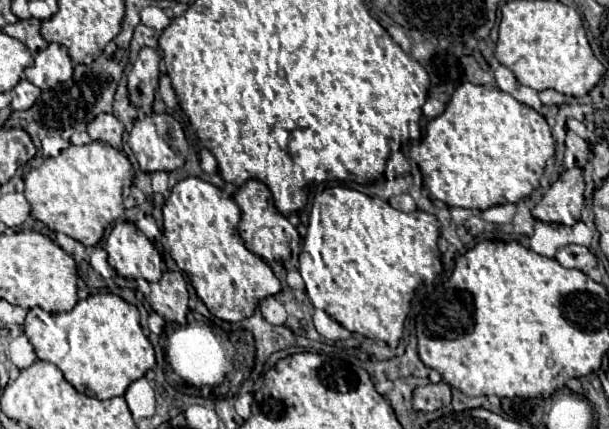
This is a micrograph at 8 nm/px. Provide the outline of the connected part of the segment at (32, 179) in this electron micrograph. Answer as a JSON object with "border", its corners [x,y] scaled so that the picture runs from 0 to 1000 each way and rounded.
{"border":[[[149,329],[143,338],[117,338],[100,366],[80,366],[41,413],[41,459],[51,473],[57,510],[84,538],[100,538],[140,576],[153,576],[172,543],[172,529],[204,503],[200,441],[217,431],[222,401],[202,352]]]}

